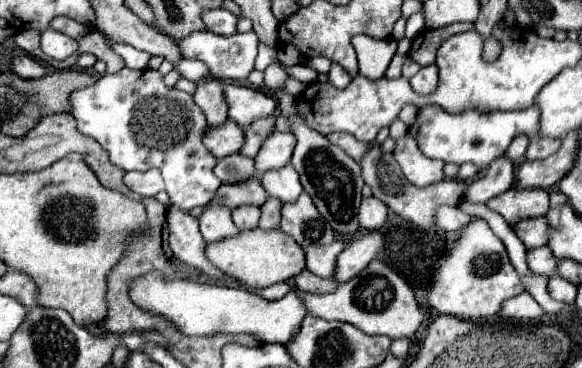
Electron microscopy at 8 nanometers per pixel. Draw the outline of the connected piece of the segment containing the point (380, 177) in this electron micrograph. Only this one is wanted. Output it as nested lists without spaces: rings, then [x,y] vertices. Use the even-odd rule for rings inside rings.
[[[374,144],[368,152],[366,152],[366,158],[360,162],[362,166],[362,178],[364,182],[372,188],[372,196],[376,196],[378,200],[386,202],[386,206],[390,210],[394,210],[400,218],[416,224],[416,226],[430,226],[432,220],[434,220],[434,210],[438,204],[450,204],[454,206],[456,202],[462,200],[464,196],[464,188],[466,184],[460,182],[460,180],[442,180],[442,182],[436,182],[436,184],[430,184],[426,188],[418,188],[418,186],[412,186],[400,172],[400,166],[398,162],[394,160],[392,154],[388,152],[382,152],[382,148],[378,144]]]

